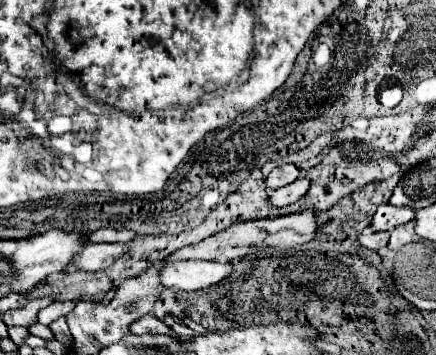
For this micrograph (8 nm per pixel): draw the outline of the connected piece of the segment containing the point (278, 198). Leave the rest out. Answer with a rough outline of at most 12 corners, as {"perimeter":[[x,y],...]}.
{"perimeter":[[301,176],[289,186],[269,194],[273,208],[297,202],[309,190],[309,178]]}

